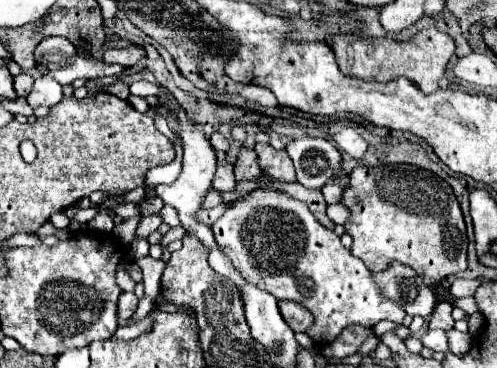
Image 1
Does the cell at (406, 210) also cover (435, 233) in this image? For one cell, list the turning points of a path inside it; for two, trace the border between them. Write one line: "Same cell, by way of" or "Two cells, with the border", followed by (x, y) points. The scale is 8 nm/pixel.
Same cell, by way of (422, 213)

